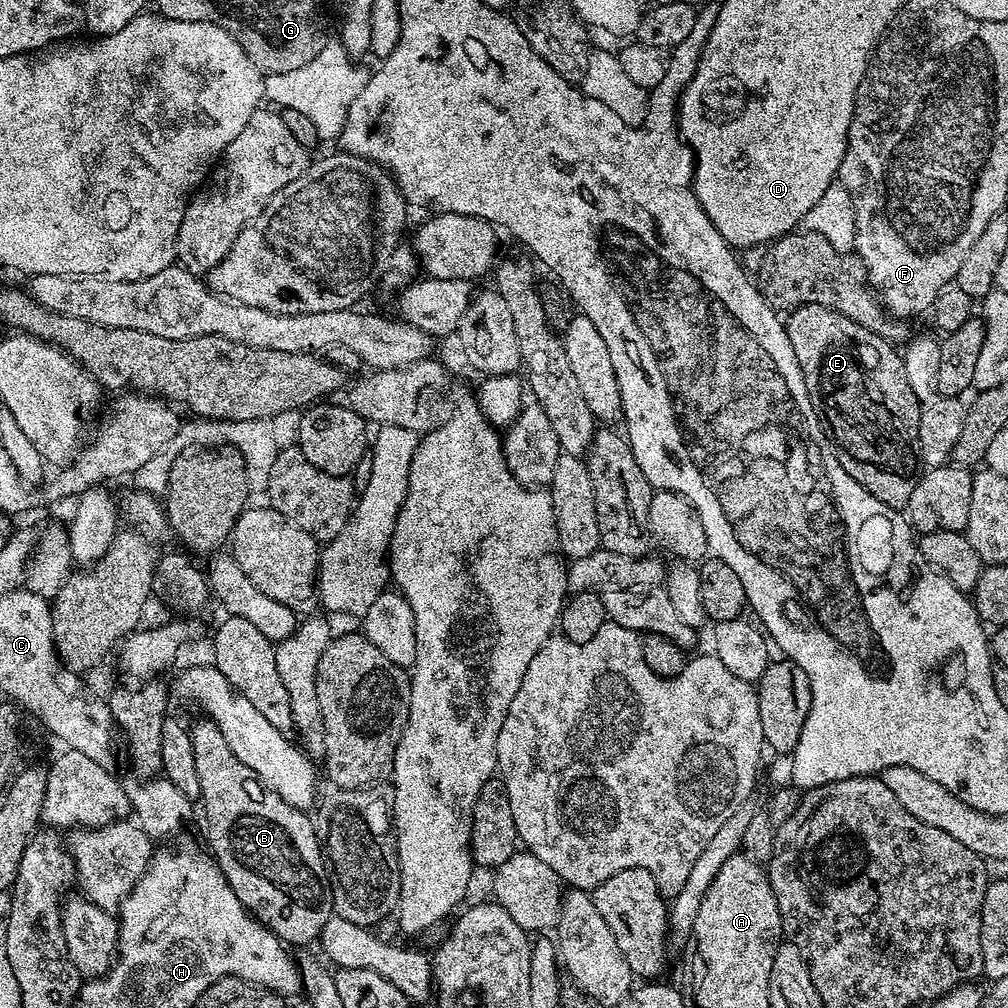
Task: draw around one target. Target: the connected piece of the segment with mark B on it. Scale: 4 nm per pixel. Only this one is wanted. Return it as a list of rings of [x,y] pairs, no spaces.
[[[200,719],[196,725],[191,725],[190,731],[194,742],[194,767],[198,769],[199,803],[204,804],[204,824],[208,827],[207,847],[212,859],[249,916],[271,930],[285,945],[308,944],[311,940],[313,943],[334,914],[332,882],[324,865],[322,845],[316,836],[313,817],[305,809],[290,806],[290,802],[278,798],[278,794],[263,784],[254,770],[244,766],[231,753],[214,721]]]

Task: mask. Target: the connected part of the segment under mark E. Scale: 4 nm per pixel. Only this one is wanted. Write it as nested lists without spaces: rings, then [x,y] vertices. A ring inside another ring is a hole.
[[[803,304],[801,308],[791,309],[786,316],[786,327],[810,402],[836,449],[842,470],[846,470],[854,482],[870,490],[878,502],[886,502],[886,506],[897,510],[903,509],[910,502],[910,494],[914,494],[914,486],[922,472],[920,454],[916,450],[922,402],[914,390],[910,390],[910,382],[906,382],[903,355],[892,349],[891,339],[866,330],[866,326],[860,326],[846,314],[826,306]]]

